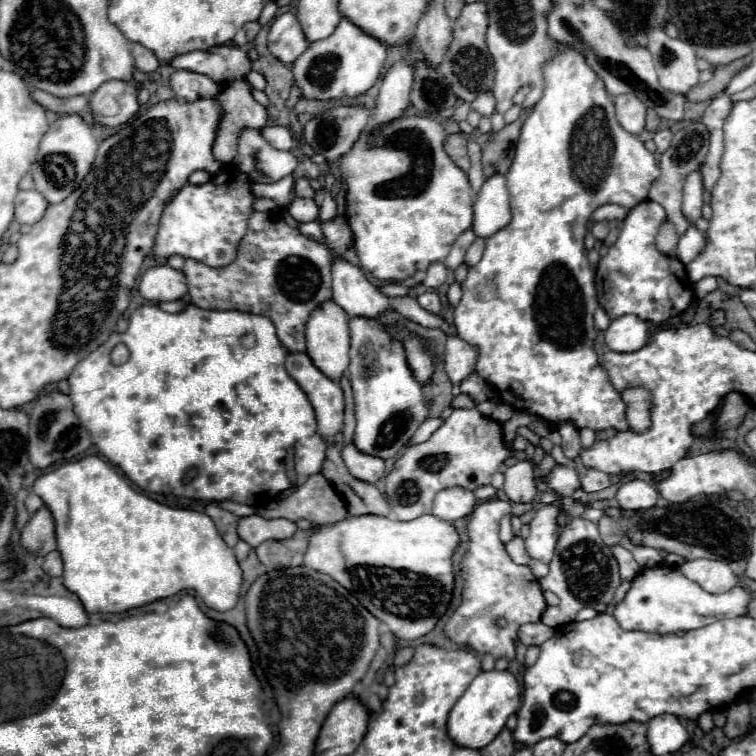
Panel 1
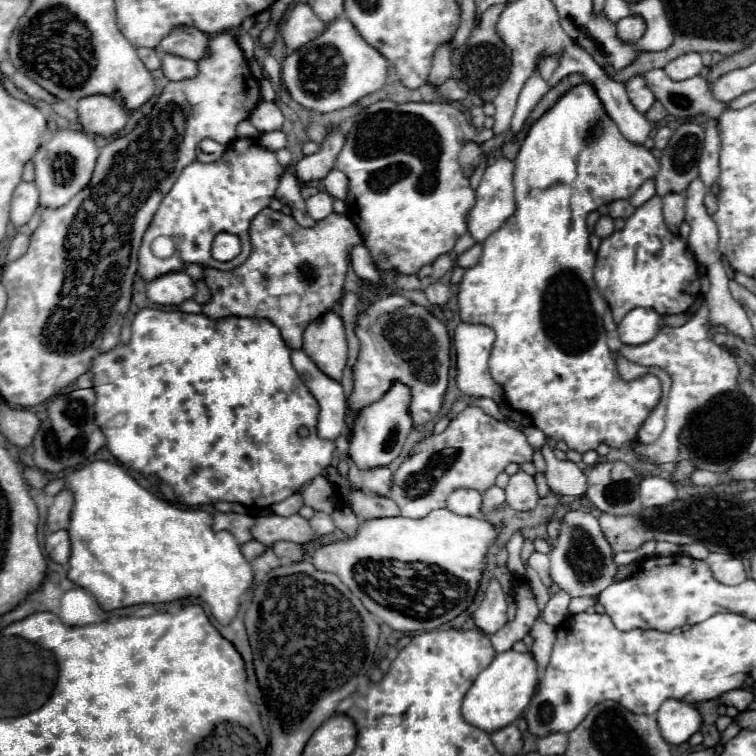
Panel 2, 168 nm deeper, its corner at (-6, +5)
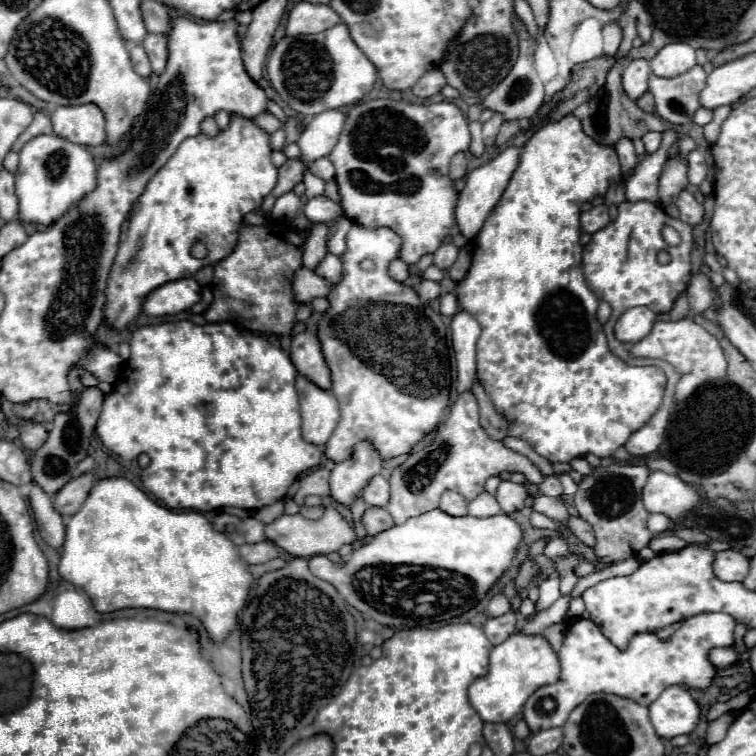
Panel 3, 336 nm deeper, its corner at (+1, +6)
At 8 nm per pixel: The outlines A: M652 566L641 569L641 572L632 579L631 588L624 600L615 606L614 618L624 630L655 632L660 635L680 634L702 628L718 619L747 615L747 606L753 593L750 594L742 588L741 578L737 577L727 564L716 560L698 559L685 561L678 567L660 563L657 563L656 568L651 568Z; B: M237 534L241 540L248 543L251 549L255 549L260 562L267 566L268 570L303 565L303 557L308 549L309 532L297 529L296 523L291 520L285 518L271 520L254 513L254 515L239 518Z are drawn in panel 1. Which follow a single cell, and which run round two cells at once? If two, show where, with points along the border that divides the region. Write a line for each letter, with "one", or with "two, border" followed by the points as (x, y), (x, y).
A: two, border (677, 567), (685, 577), (695, 581), (710, 593), (728, 591), (737, 584), (740, 584)
B: two, border (296, 528), (295, 532), (288, 538), (269, 539), (260, 543), (255, 549)

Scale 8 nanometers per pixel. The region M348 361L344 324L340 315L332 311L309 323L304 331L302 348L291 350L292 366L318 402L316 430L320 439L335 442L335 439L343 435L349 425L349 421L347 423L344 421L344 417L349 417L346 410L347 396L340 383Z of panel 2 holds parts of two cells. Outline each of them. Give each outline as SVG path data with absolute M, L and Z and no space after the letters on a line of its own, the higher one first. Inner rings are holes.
M326 312L309 323L304 331L301 351L330 379L340 382L349 361L348 344L340 315Z
M291 350L291 363L296 373L303 380L310 394L316 399L319 406L316 430L320 439L335 442L337 437L344 434L349 421L346 410L347 396L339 381L330 379L323 371L320 371L312 359L301 351Z

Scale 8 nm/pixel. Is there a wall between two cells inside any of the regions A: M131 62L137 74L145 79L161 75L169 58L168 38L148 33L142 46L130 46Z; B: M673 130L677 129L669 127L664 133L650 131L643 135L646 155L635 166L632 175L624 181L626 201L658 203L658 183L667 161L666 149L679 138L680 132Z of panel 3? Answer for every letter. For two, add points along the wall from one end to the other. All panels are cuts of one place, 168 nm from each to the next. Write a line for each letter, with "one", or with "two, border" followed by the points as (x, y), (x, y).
A: two, border (142, 45), (148, 55), (153, 75)
B: two, border (664, 133), (661, 137), (659, 148), (646, 153)

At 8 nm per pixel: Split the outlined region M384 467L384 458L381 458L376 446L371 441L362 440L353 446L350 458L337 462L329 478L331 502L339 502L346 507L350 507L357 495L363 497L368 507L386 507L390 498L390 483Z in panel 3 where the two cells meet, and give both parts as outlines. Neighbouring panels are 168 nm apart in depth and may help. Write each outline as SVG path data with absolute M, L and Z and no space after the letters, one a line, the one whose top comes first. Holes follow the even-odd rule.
M362 440L353 446L350 458L337 462L329 478L331 502L350 507L363 487L374 475L385 472L384 458L381 458L371 441Z
M385 473L376 474L366 483L360 493L368 507L386 507L390 498L390 483Z

